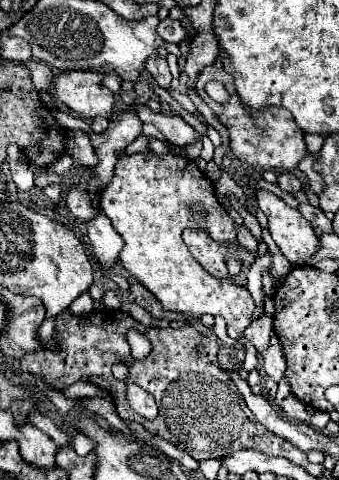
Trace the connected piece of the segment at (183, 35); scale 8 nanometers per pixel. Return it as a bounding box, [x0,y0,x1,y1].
[158,19,190,43]

